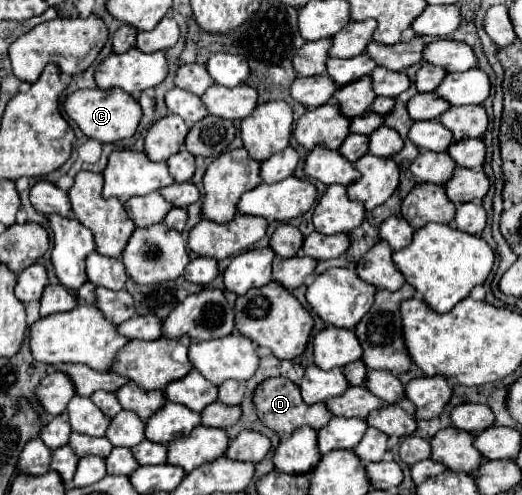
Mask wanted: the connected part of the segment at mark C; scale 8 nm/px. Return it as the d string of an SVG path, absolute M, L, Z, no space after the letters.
M81 89L65 97L63 101L65 113L79 125L79 129L101 143L115 143L119 139L129 139L135 135L137 125L141 121L141 107L139 103L121 89Z

